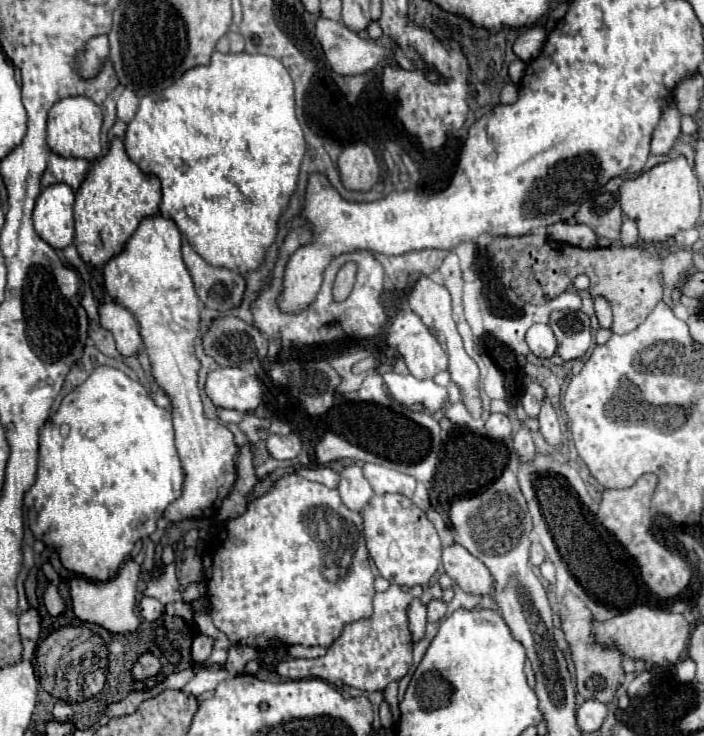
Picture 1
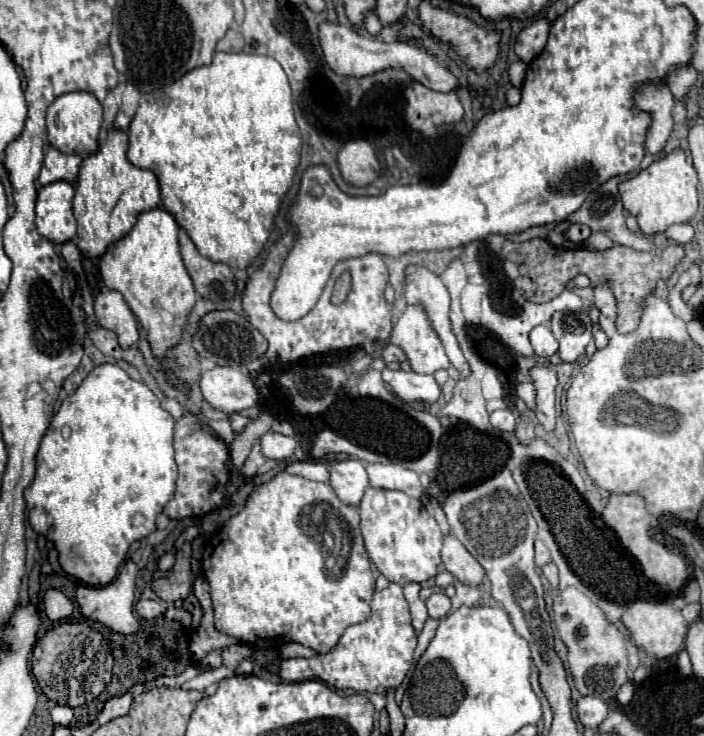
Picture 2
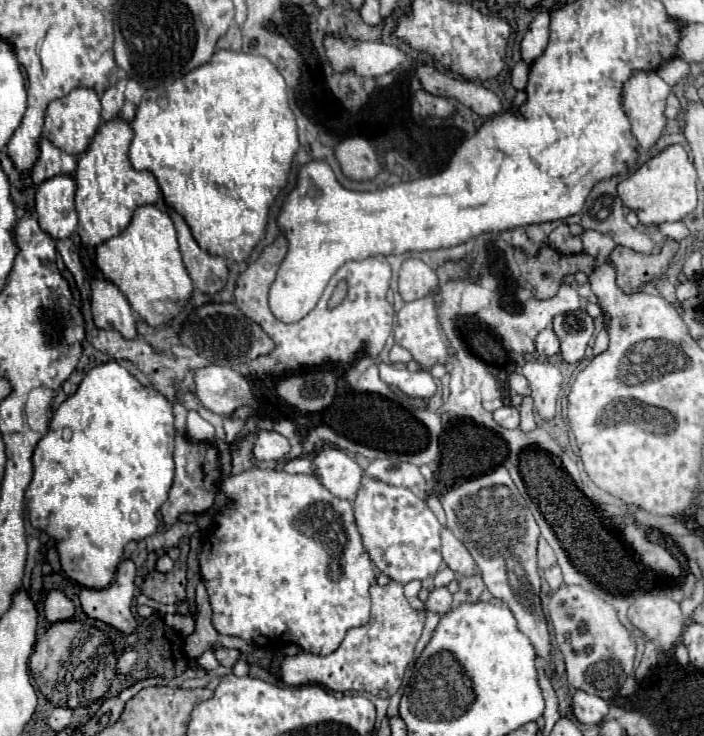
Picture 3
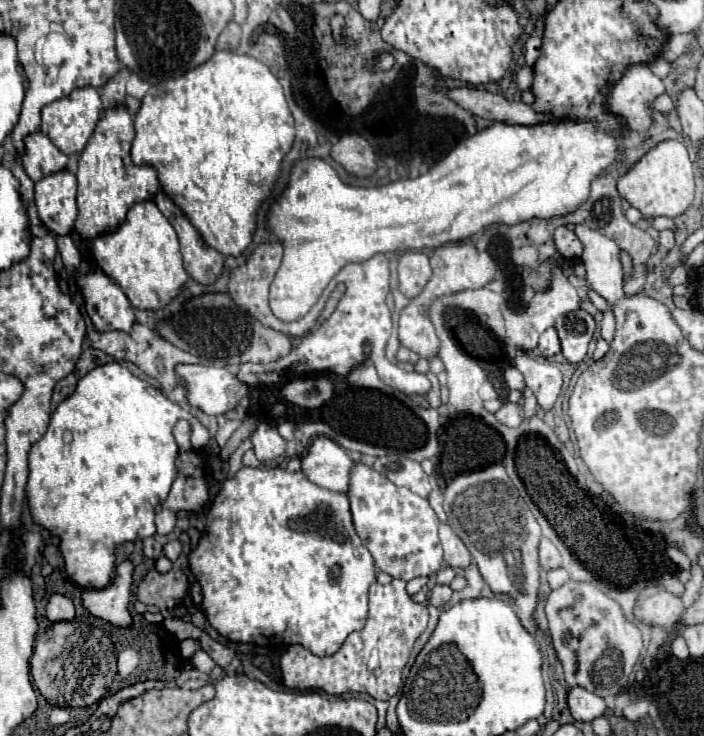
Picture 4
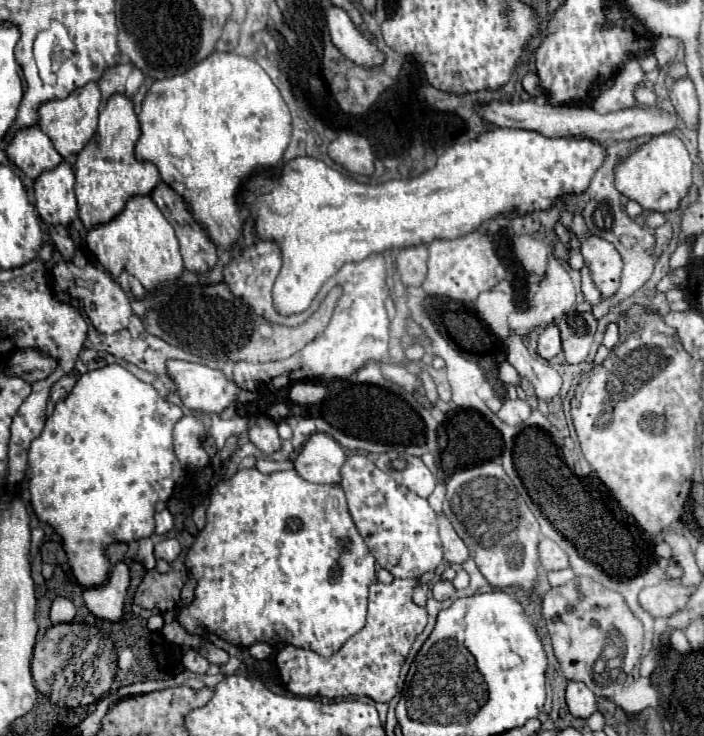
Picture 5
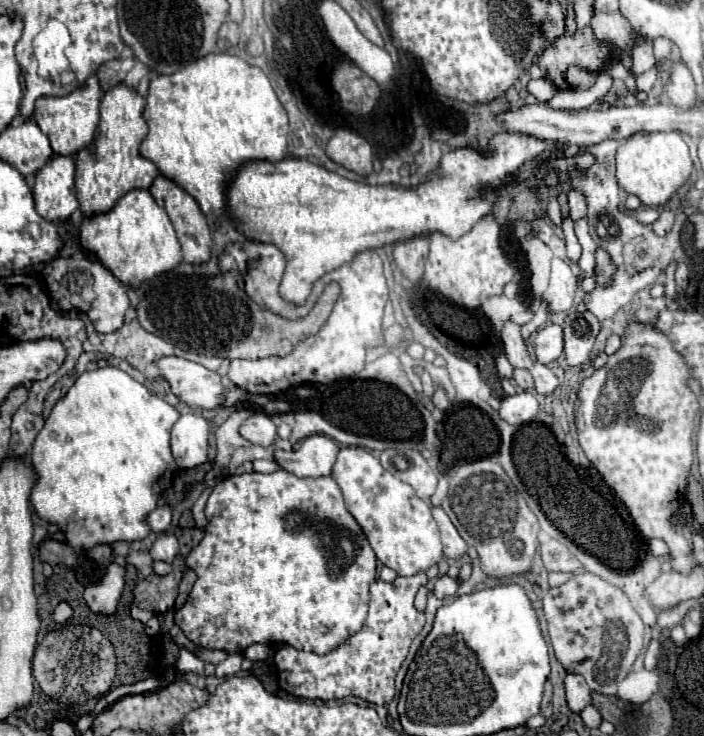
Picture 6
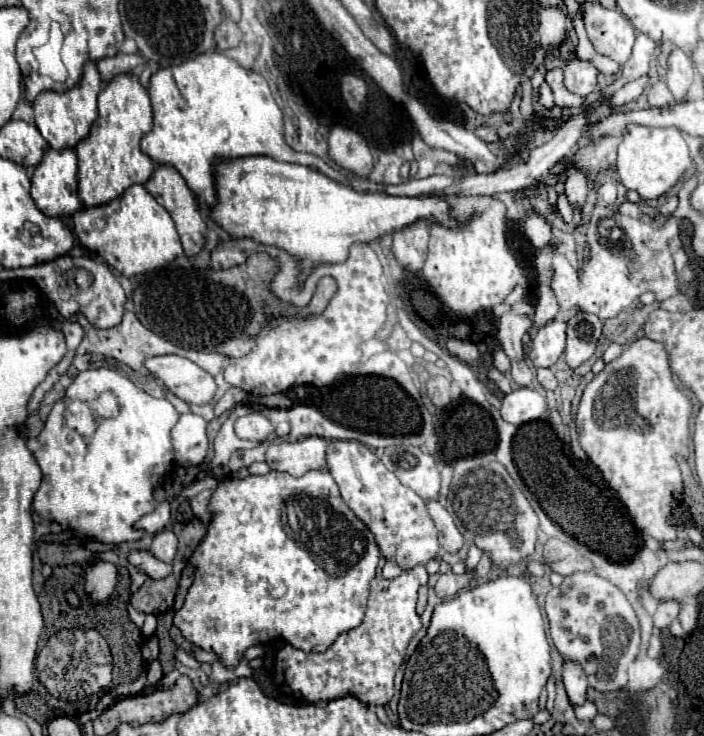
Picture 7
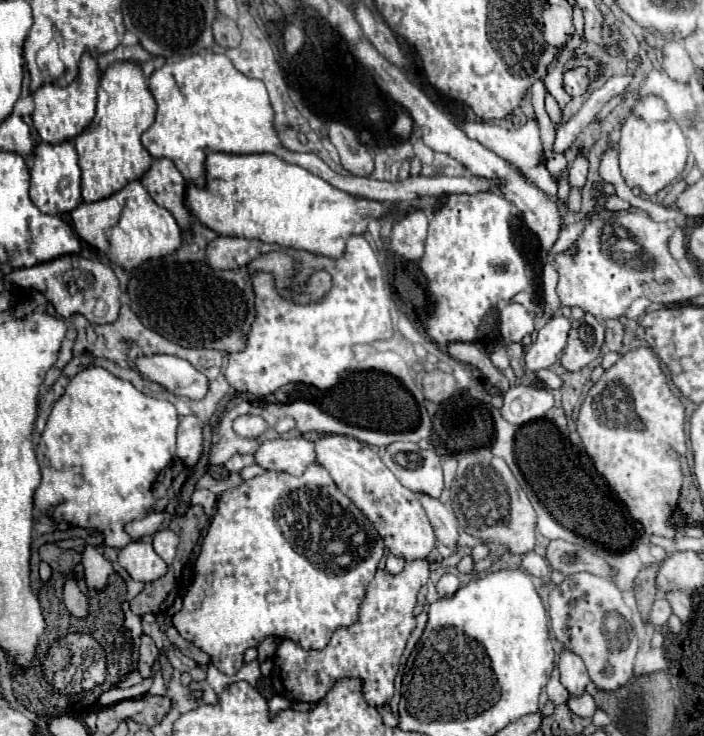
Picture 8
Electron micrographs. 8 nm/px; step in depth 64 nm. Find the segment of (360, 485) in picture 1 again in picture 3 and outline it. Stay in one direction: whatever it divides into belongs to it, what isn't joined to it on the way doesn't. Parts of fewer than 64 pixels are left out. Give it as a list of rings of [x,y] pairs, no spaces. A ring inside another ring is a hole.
[[[324,444],[312,458],[312,464],[318,482],[334,496],[350,502],[356,498],[356,490],[360,486],[364,470],[356,464],[354,458],[350,458],[336,446]]]

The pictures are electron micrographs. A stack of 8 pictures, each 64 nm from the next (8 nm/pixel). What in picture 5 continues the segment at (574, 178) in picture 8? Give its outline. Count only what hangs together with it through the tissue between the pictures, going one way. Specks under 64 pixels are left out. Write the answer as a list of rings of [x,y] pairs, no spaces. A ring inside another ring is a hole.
[[[574,212],[570,228],[582,242],[584,262],[590,266],[596,288],[602,292],[602,296],[612,296],[618,288],[622,272],[622,260],[618,258],[618,252],[604,238],[598,238],[586,230],[582,212]]]

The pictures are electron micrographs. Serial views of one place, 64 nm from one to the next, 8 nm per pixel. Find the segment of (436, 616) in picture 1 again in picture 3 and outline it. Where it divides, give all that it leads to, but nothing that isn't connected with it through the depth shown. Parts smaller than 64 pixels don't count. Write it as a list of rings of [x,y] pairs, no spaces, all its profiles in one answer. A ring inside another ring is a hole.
[[[434,588],[426,600],[426,610],[444,614],[450,610],[452,604],[452,594],[448,592],[448,588]]]

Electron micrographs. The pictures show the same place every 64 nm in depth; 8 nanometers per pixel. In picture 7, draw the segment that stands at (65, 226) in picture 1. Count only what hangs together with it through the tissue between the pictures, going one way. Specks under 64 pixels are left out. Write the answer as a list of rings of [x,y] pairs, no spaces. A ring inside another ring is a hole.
[[[46,148],[40,164],[34,168],[32,174],[32,200],[36,202],[38,210],[46,216],[70,216],[76,210],[80,210],[80,198],[78,198],[78,164],[76,164],[76,152],[72,148]]]

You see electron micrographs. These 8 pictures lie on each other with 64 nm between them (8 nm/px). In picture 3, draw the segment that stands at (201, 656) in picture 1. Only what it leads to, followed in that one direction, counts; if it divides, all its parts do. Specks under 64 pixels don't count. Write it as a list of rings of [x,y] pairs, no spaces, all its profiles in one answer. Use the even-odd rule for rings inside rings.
[[[202,582],[196,586],[196,608],[198,608],[196,630],[184,642],[184,652],[188,658],[198,658],[202,652],[206,652],[214,646],[236,648],[244,660],[254,652],[254,646],[250,642],[246,642],[242,638],[234,638],[234,636],[222,636],[212,628],[212,622],[210,622],[212,610],[210,610],[208,594],[206,594],[206,588]]]

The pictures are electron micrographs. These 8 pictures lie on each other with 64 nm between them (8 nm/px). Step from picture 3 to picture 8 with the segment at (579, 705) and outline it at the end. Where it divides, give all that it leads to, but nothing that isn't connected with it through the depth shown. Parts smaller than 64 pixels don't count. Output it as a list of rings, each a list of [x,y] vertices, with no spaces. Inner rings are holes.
[[[562,648],[560,652],[558,670],[560,670],[560,682],[570,694],[582,694],[586,684],[590,682],[582,658],[568,648]]]

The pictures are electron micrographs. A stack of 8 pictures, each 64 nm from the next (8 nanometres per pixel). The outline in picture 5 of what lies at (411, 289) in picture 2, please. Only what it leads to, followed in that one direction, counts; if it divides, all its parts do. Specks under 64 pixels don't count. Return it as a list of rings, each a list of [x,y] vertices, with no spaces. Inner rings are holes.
[[[416,244],[406,246],[396,252],[396,268],[400,272],[400,280],[404,286],[420,286],[426,276],[426,260],[428,246]]]

